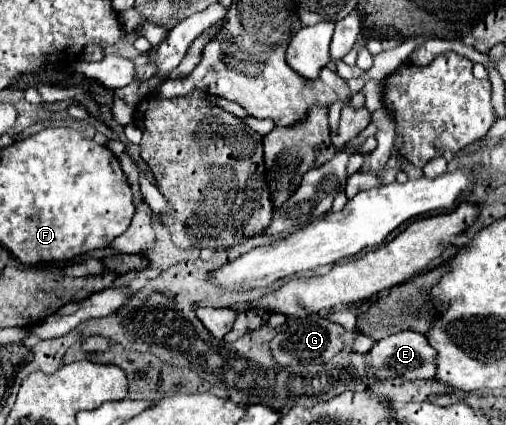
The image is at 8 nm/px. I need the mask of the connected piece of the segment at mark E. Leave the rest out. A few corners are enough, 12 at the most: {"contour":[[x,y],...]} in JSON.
{"contour":[[398,332],[366,354],[374,378],[434,378],[424,334]]}

